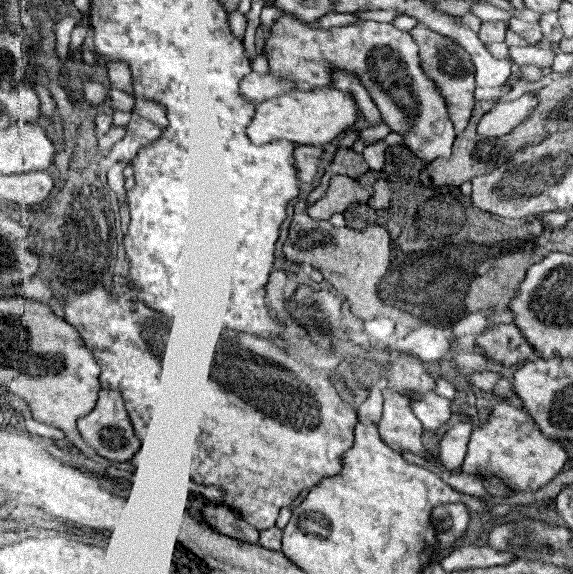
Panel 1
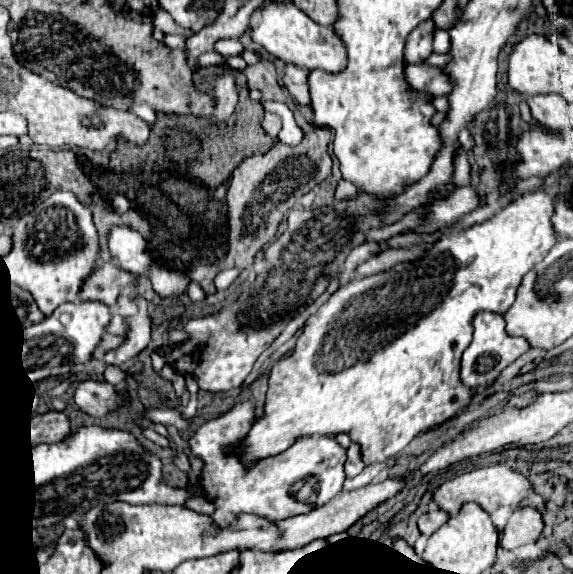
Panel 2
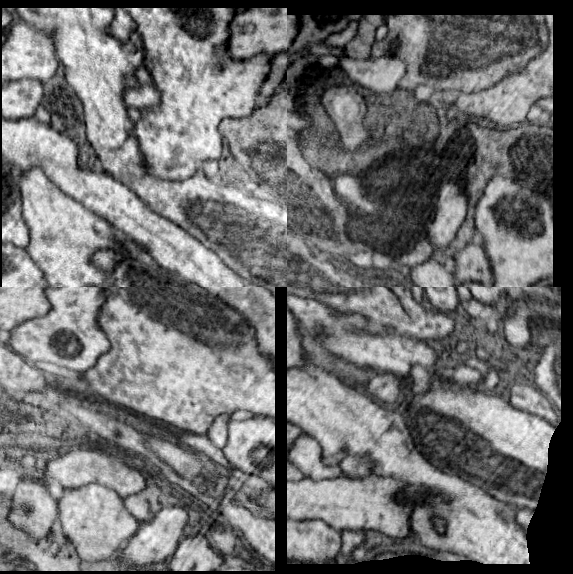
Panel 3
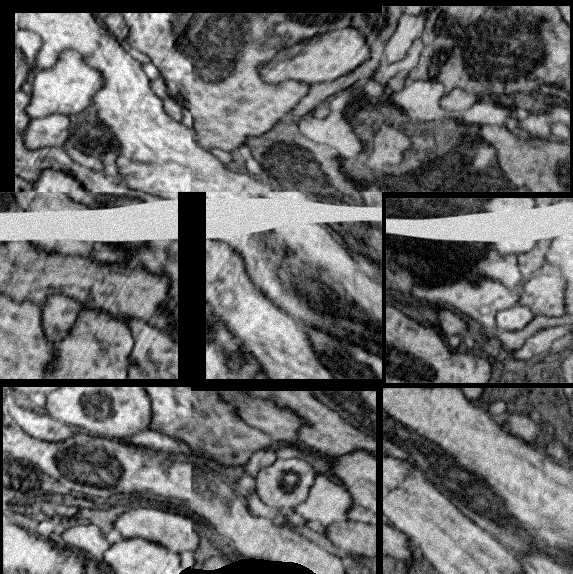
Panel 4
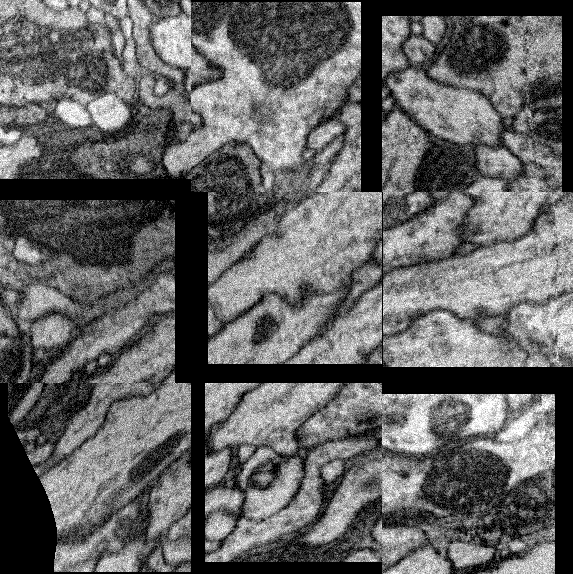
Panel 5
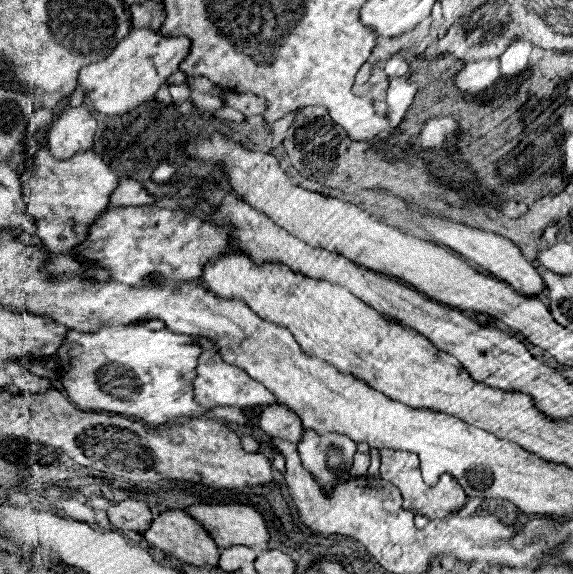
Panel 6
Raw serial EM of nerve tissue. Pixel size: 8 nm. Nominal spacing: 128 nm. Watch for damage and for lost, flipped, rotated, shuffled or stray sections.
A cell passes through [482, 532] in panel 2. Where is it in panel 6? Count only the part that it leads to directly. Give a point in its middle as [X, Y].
[176, 533]

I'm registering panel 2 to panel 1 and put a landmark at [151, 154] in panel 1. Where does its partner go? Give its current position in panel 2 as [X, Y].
[429, 93]

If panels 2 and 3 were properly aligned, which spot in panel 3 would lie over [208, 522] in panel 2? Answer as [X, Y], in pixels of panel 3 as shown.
[354, 491]

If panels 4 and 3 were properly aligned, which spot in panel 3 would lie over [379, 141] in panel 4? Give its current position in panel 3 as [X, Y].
[350, 115]

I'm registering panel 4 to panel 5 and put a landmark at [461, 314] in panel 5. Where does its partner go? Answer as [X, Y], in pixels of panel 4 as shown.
[75, 315]

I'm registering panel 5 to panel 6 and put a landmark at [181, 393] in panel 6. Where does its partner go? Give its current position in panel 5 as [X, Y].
[388, 417]

